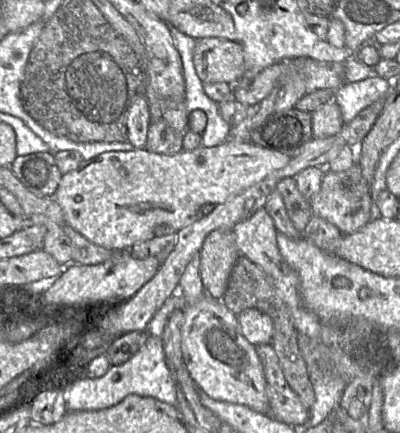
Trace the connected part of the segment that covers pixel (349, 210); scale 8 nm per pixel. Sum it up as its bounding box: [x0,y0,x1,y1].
[311,164,375,235]

